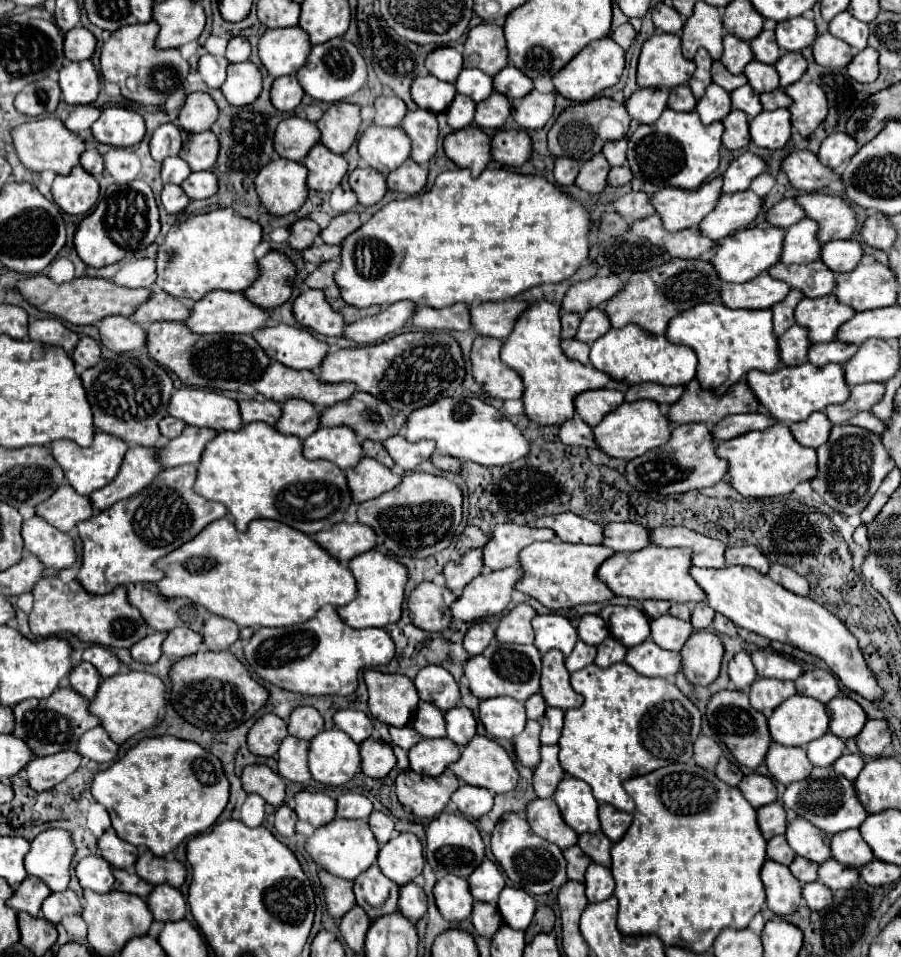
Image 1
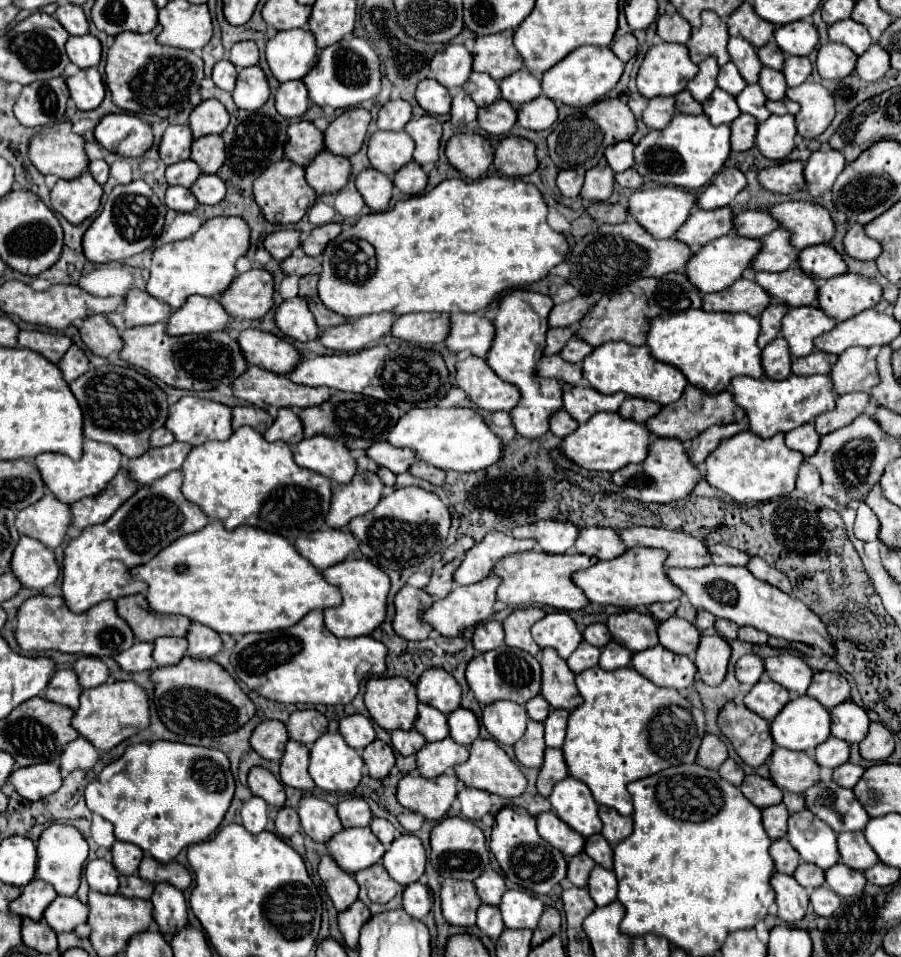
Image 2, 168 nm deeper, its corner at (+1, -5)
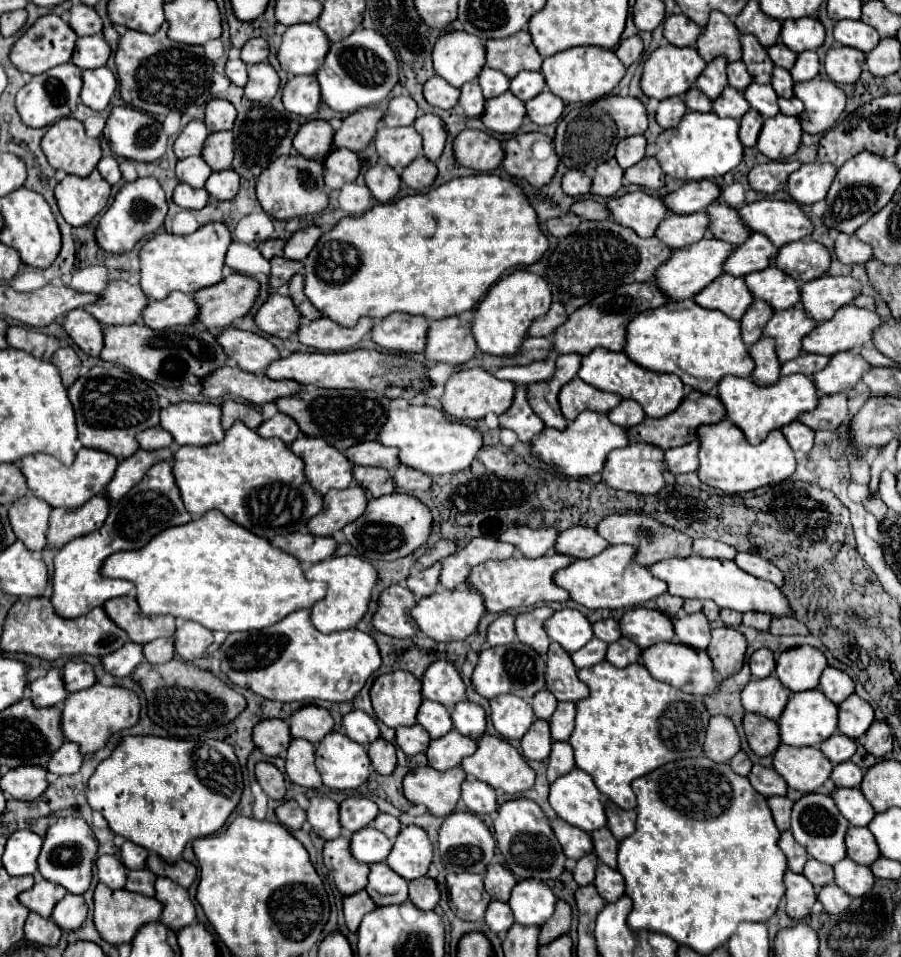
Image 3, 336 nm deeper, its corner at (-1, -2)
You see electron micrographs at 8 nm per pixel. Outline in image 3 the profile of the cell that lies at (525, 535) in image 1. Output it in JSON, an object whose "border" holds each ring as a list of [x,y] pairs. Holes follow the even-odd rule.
{"border":[[[474,537],[466,547],[458,549],[454,555],[448,555],[442,559],[442,573],[440,583],[446,589],[456,589],[468,579],[468,573],[474,565],[480,565],[484,561],[502,561],[512,557],[516,549],[510,543],[500,543],[496,539],[484,539]]]}

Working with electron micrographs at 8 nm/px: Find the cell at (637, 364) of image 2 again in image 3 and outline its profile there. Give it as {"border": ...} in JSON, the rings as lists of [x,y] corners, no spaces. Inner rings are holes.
{"border":[[[594,349],[592,353],[582,357],[582,365],[578,371],[578,377],[590,385],[594,385],[600,391],[616,393],[622,399],[632,399],[636,401],[646,417],[664,417],[672,413],[682,399],[686,397],[684,393],[684,383],[676,375],[666,375],[666,373],[654,373],[648,369],[642,369],[640,365],[632,363],[624,353],[612,353],[606,349]]]}

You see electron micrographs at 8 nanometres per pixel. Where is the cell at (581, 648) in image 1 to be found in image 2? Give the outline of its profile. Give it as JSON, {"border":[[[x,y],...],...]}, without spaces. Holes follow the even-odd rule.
{"border":[[[580,642],[580,646],[570,654],[570,658],[566,662],[572,668],[572,672],[578,674],[578,672],[582,672],[586,668],[596,666],[598,658],[600,658],[600,650],[596,646],[590,646],[588,642]]]}

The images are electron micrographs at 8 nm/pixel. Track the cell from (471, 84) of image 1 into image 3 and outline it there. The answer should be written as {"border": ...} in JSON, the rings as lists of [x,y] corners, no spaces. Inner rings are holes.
{"border":[[[484,67],[482,69],[478,81],[480,81],[480,87],[482,87],[486,99],[496,97],[496,95],[502,95],[510,87],[510,79],[504,73],[500,73],[496,69],[490,69],[490,67]]]}

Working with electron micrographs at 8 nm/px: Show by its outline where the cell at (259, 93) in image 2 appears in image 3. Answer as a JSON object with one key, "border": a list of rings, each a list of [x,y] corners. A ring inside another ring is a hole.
{"border":[[[256,63],[248,69],[246,97],[252,101],[270,101],[280,89],[280,77],[270,63]]]}

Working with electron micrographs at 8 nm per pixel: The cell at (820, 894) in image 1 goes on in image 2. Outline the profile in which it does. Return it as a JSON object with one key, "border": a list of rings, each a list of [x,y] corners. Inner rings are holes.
{"border":[[[820,886],[810,892],[810,904],[818,916],[832,916],[840,906],[840,898],[828,886]]]}

